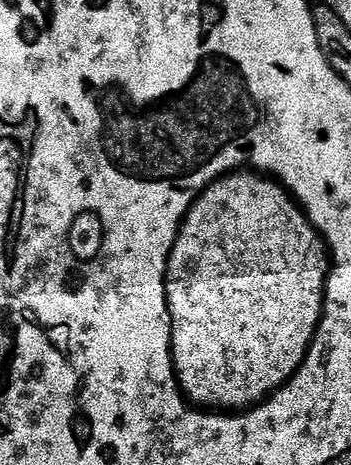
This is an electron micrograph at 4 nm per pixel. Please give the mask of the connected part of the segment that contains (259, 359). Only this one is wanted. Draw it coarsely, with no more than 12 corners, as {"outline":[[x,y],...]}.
{"outline":[[214,180],[163,260],[187,412],[311,360],[335,248],[278,180]]}

